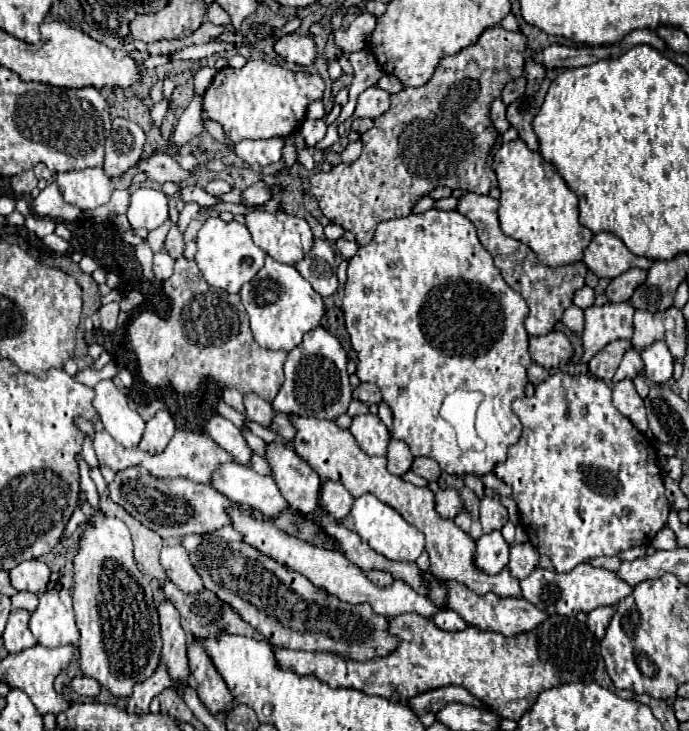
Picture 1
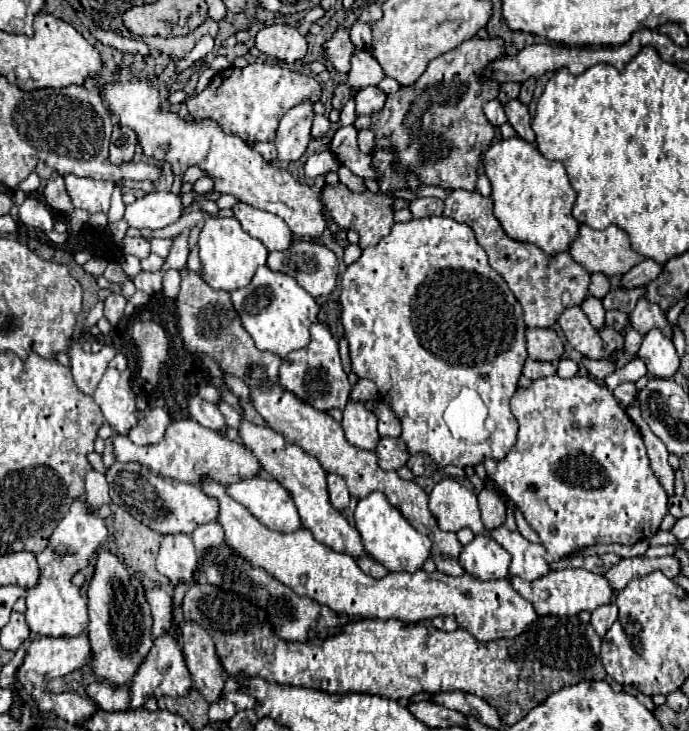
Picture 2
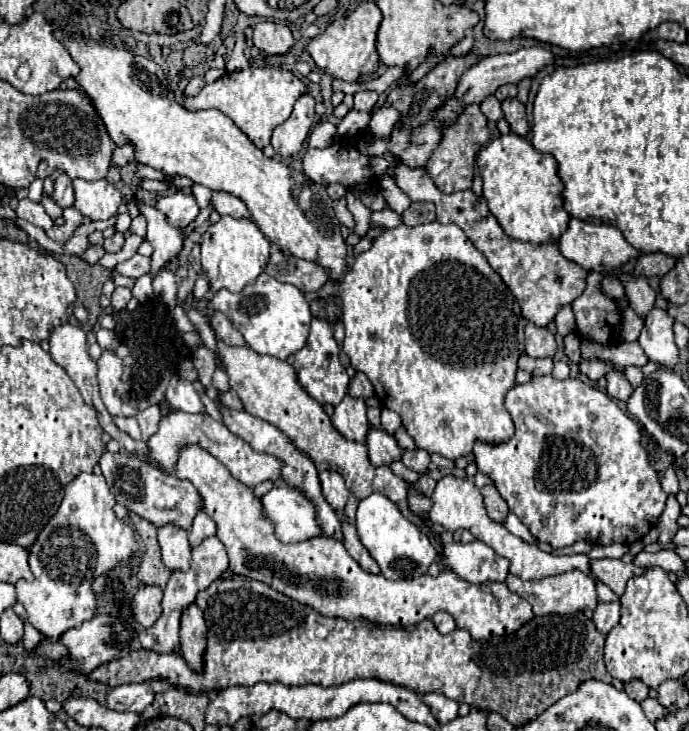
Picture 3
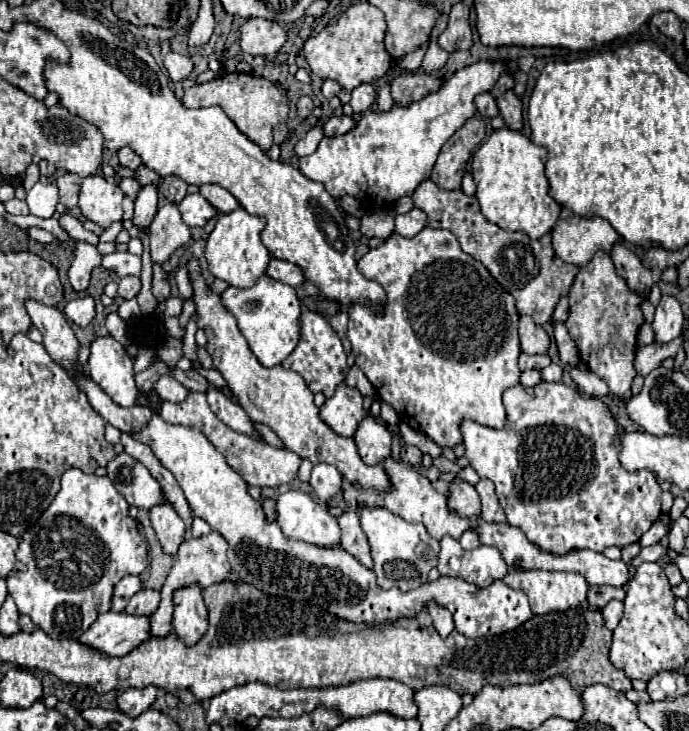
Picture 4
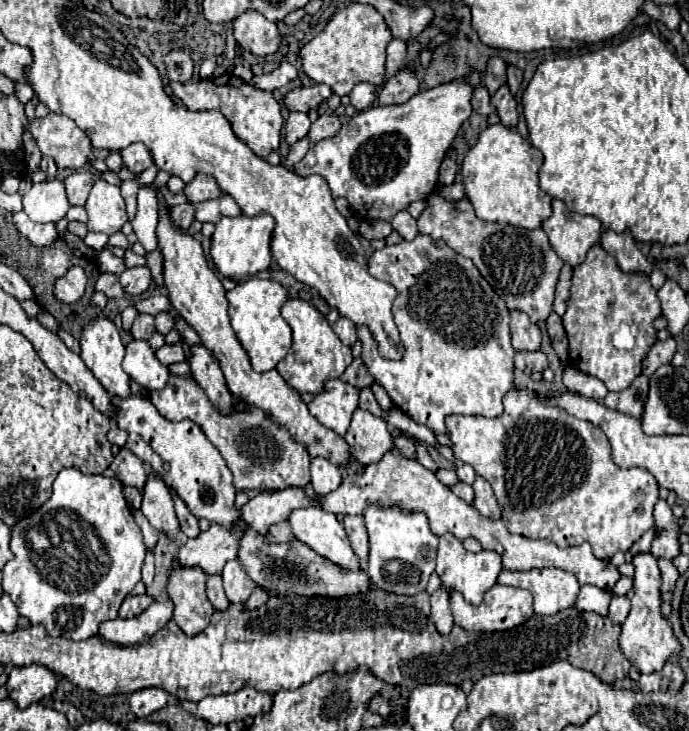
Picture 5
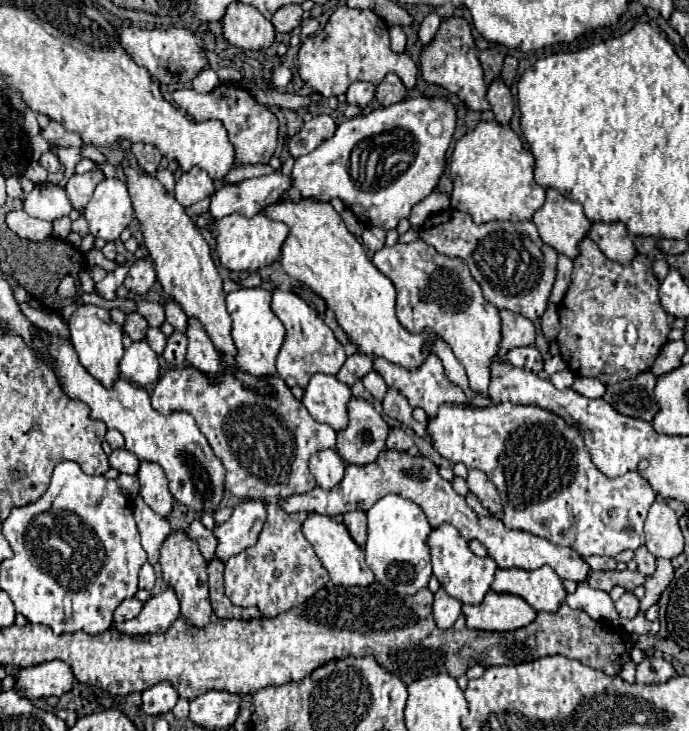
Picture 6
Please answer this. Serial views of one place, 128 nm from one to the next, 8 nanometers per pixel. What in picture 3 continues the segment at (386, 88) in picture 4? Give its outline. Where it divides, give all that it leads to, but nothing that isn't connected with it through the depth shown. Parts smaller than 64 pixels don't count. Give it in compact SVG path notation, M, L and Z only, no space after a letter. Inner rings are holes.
M382 106L372 114L370 132L376 134L376 136L384 136L384 140L388 140L396 122L398 122L398 112L394 108L384 108Z

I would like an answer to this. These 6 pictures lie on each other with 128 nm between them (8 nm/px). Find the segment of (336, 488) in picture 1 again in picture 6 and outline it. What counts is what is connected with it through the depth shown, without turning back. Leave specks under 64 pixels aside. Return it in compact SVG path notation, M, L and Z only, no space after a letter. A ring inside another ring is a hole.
M320 450L310 458L310 472L314 474L320 488L332 490L344 476L344 462L336 450Z

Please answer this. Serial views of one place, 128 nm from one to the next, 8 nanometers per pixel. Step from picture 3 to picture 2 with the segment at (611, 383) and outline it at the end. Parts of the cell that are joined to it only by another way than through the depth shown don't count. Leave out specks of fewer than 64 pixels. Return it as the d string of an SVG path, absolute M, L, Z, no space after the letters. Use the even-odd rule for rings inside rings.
M624 382L622 386L618 386L618 388L614 390L614 396L616 396L616 400L618 400L624 408L628 408L628 406L634 402L636 386L634 386L632 382Z

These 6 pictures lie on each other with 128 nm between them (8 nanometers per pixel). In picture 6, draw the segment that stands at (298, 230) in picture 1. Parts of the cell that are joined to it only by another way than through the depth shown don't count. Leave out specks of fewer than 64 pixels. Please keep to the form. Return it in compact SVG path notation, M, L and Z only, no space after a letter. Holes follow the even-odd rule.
M192 168L192 170L184 172L180 176L180 180L176 182L174 198L186 208L186 206L192 206L198 200L212 196L214 190L216 190L216 182L204 170Z

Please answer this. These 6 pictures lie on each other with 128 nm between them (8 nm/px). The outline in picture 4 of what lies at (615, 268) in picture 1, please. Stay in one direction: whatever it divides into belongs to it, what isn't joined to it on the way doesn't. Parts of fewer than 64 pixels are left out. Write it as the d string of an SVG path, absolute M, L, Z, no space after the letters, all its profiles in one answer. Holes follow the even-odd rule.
M562 208L558 224L552 230L552 246L564 262L584 266L598 250L612 252L620 234L604 218L582 218Z

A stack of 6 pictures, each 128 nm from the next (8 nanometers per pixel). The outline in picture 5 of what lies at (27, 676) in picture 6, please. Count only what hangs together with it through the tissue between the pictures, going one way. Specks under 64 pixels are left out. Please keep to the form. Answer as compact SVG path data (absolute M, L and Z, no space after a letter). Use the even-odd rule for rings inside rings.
M38 664L12 668L6 682L10 700L14 700L16 706L22 710L42 700L44 696L52 694L54 688L56 688L56 674Z

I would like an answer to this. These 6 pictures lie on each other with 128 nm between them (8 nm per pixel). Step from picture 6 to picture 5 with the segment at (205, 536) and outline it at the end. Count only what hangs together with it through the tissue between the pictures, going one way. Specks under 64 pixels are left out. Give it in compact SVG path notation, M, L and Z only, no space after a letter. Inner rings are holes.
M170 488L170 494L172 494L172 500L174 500L174 506L176 506L176 516L180 520L180 528L182 532L188 536L188 538L194 538L200 534L198 530L198 520L194 514L190 514L188 506L184 504L184 500L180 500L180 496Z

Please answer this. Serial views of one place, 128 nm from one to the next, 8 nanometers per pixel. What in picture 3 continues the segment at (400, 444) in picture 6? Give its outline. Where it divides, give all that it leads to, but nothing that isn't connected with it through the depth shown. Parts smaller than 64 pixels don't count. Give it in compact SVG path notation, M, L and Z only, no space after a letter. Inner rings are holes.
M418 448L416 450L406 450L402 454L402 462L404 462L404 466L424 474L428 470L428 464L430 464L430 454L426 450L418 450Z

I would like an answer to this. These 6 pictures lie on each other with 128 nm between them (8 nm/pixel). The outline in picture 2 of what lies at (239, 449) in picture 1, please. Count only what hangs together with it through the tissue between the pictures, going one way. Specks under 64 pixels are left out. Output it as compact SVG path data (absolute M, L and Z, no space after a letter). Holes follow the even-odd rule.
M192 396L190 402L188 402L188 410L190 410L190 416L200 422L202 426L218 432L218 434L224 434L226 430L226 420L222 416L222 412L218 410L218 406L202 400L200 396Z

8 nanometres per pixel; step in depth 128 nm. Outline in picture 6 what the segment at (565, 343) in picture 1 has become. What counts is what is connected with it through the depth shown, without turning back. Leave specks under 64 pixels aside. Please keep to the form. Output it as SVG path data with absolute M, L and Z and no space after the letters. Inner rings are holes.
M500 310L502 316L502 350L508 352L518 346L532 346L536 340L534 324L522 314Z

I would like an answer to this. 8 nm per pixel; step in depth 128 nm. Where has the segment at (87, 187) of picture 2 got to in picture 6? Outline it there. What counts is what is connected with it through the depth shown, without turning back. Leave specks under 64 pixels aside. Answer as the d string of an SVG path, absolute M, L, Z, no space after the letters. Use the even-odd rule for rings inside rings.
M118 178L102 180L84 208L84 218L88 220L90 234L104 240L116 240L134 218L126 184Z

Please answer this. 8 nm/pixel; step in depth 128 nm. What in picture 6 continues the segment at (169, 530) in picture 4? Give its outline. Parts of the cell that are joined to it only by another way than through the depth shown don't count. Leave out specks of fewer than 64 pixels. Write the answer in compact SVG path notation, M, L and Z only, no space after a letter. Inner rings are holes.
M142 462L138 470L138 482L140 482L140 496L142 500L160 516L168 518L172 512L172 494L168 492L168 480L164 476L164 470L154 462Z

